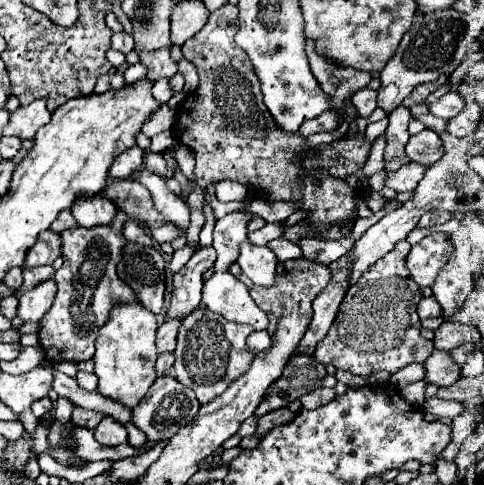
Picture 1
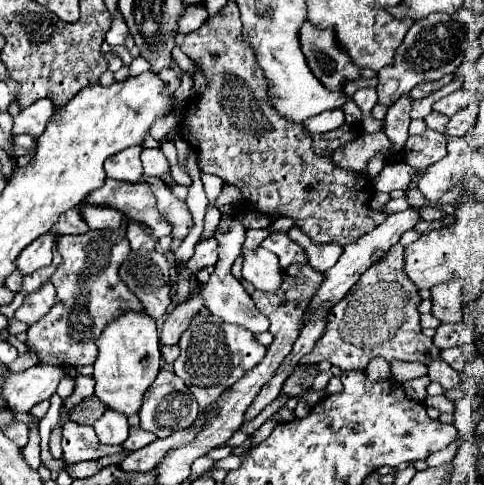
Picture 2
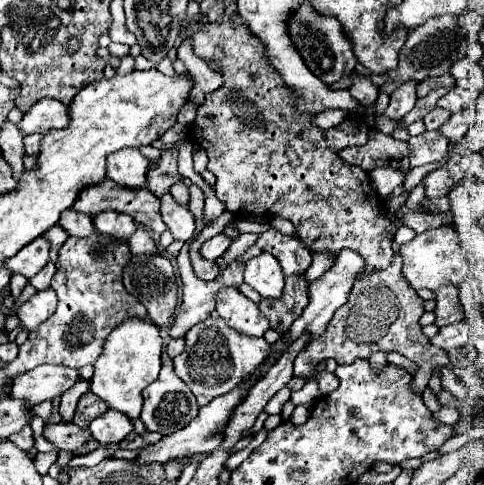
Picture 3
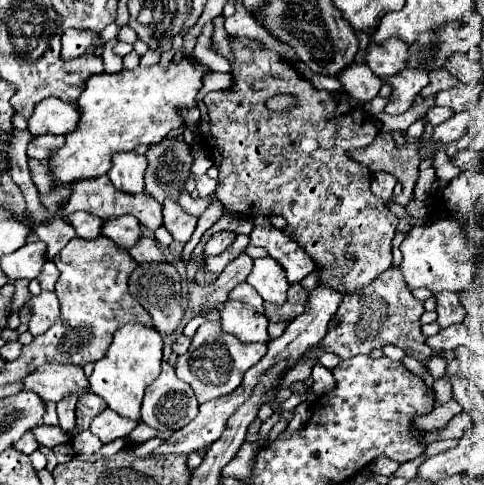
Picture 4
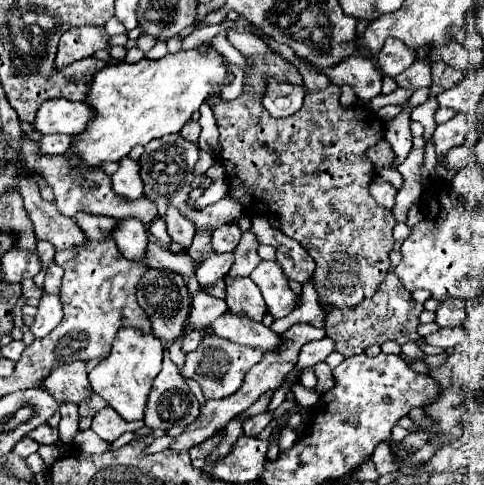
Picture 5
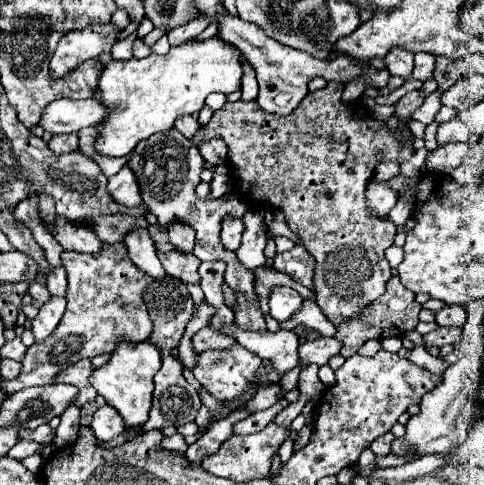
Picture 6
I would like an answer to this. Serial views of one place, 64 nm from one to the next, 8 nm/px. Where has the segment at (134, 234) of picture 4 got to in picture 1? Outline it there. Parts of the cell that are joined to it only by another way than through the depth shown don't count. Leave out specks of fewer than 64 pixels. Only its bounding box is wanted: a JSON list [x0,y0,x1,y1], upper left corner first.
[70,194,116,228]

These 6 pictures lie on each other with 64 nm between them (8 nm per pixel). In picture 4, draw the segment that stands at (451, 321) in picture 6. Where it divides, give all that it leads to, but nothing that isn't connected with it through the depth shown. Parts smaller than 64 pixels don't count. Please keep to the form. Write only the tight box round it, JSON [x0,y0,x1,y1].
[436,292,466,328]

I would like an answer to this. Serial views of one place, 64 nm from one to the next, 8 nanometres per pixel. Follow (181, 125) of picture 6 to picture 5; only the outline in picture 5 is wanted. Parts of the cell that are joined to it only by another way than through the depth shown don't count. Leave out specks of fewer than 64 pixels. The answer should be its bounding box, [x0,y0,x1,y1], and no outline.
[180,120,200,144]

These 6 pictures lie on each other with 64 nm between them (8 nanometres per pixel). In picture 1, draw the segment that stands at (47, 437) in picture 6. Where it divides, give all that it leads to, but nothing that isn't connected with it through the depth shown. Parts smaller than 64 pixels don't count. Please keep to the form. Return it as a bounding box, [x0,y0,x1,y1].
[70,426,156,461]

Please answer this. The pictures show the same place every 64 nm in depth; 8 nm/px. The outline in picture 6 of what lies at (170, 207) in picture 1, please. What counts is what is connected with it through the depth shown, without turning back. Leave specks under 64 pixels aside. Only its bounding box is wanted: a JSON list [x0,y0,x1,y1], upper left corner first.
[168,220,194,254]

